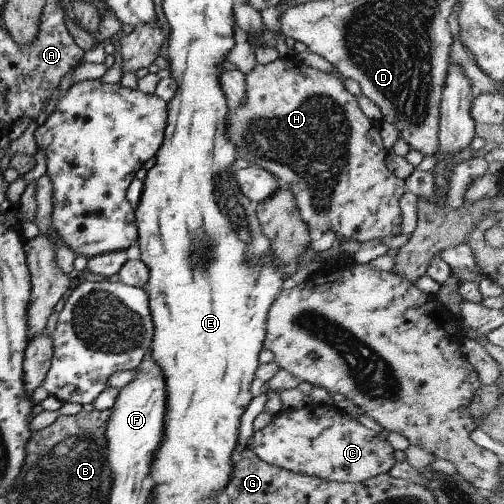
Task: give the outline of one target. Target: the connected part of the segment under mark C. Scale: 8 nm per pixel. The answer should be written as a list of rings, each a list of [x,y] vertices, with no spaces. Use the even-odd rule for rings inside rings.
[[[309,404],[303,408],[281,410],[275,414],[274,419],[252,434],[253,442],[248,447],[253,454],[267,464],[279,468],[301,473],[311,477],[317,477],[323,481],[335,481],[338,483],[365,482],[369,478],[375,478],[379,474],[389,472],[389,469],[396,460],[393,448],[389,445],[384,436],[371,429],[367,429],[357,420],[338,412],[334,406]]]

